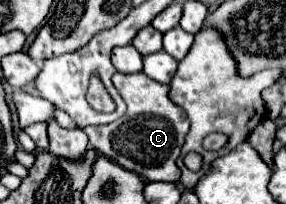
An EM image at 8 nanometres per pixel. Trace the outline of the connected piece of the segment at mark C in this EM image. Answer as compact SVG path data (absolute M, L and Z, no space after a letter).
M115 73L113 85L119 89L119 95L127 103L127 113L115 123L101 127L85 127L83 131L89 137L89 145L105 155L107 159L119 163L121 167L149 179L149 181L179 181L177 157L185 143L185 135L189 131L187 113L169 99L169 85L161 85L149 79L145 73Z

